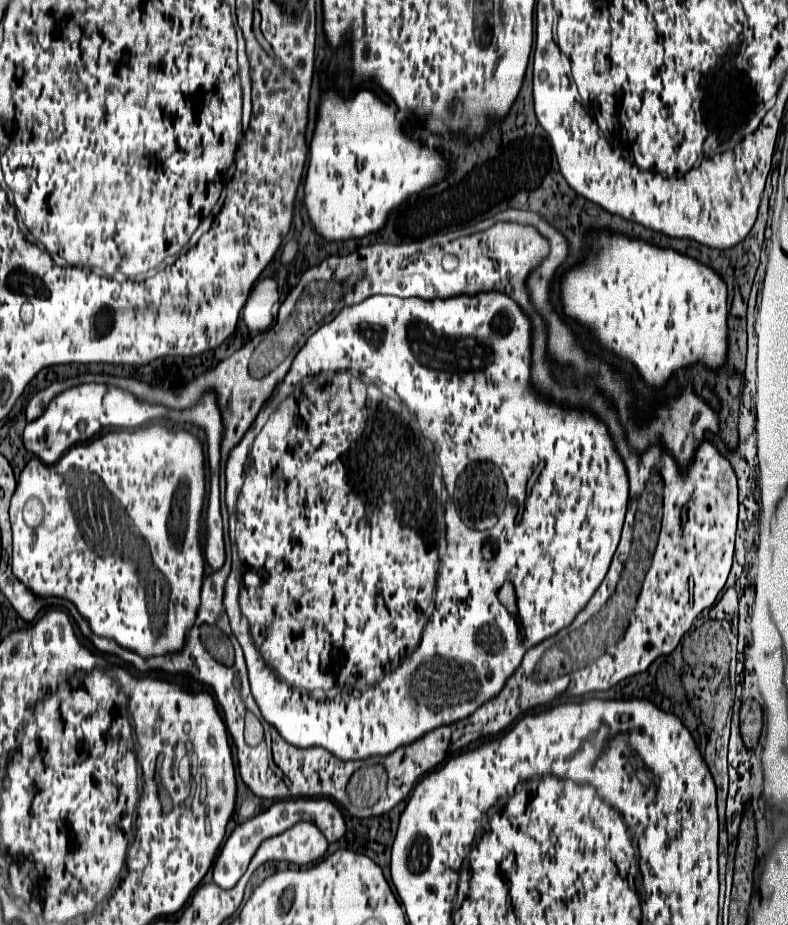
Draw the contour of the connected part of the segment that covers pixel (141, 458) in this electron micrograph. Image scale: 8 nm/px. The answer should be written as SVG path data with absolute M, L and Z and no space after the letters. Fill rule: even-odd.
M152 424L148 428L138 428L136 432L106 432L92 442L78 444L76 448L68 450L56 464L46 466L38 458L32 458L26 468L22 470L18 478L18 488L14 492L12 504L10 504L10 522L12 522L12 534L14 534L14 554L12 554L12 572L14 576L36 596L48 598L48 596L58 596L66 598L76 604L78 612L90 622L90 628L94 634L112 638L120 646L138 652L140 656L160 656L166 652L178 652L182 650L184 638L188 630L194 624L196 610L200 604L200 586L202 586L202 576L204 576L204 556L200 548L200 528L202 528L202 502L204 502L204 454L200 442L184 432L176 430L170 432L168 428L160 424ZM36 498L42 502L42 522L38 526L28 526L24 522L24 504Z

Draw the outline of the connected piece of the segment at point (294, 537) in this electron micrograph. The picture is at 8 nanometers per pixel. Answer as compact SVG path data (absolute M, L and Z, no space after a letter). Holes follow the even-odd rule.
M480 292L476 296L454 296L454 298L436 298L436 300L422 300L422 298L396 298L396 296L370 296L368 300L360 302L360 304L354 304L354 306L344 306L336 318L328 324L322 324L312 336L308 336L304 348L300 348L300 352L296 354L294 362L292 362L292 368L288 370L288 374L284 376L284 380L276 386L276 392L272 394L272 397L262 407L255 422L245 433L244 438L240 444L236 444L236 448L232 448L230 456L226 464L226 493L225 501L230 517L238 518L236 520L236 526L229 526L229 534L231 539L236 539L236 548L233 548L232 554L232 568L226 584L224 584L224 608L226 608L226 614L230 618L230 624L232 624L232 634L238 636L238 642L244 650L244 656L246 656L246 666L248 666L248 678L250 678L250 688L252 688L252 696L264 716L264 720L274 726L278 730L278 734L292 746L296 748L312 748L312 746L322 746L326 748L328 752L332 752L336 758L340 760L362 760L362 758L370 758L370 756L388 756L392 754L396 748L404 746L404 744L412 744L416 740L420 740L420 736L428 734L432 728L440 728L442 724L454 724L456 720L464 720L464 716L472 716L472 712L476 712L476 708L480 708L482 704L486 704L488 700L492 700L492 696L500 694L500 688L504 688L504 684L508 682L508 676L512 676L512 672L516 672L516 668L520 666L520 660L524 658L524 652L528 652L528 648L534 648L536 644L540 644L542 640L558 634L562 628L570 626L572 620L576 618L576 614L590 602L590 598L594 596L594 592L598 590L598 586L602 584L608 568L610 568L610 562L612 562L612 556L616 552L616 546L618 546L618 540L620 540L620 532L622 532L622 524L624 524L624 514L626 514L626 504L628 504L628 476L626 476L626 468L620 460L620 456L616 454L614 446L612 446L612 438L606 430L606 426L596 420L594 416L586 414L586 412L578 412L578 410L564 410L552 402L544 402L528 384L530 380L530 322L528 318L522 314L522 310L518 308L518 304L508 298L506 294L500 294L500 292ZM544 462L544 472L540 472L536 484L532 486L530 494L528 494L528 482L532 478L532 474L536 472L538 464ZM444 484L446 484L446 490L450 494L450 500L452 504L446 506L446 520L444 520L444 498L442 498L442 492L444 492ZM446 524L448 524L448 550L446 550L446 556L438 558L438 552L440 548L444 548L446 544ZM506 580L512 580L514 586L516 586L516 594L518 594L518 618L524 626L524 636L518 636L518 626L516 626L516 620L510 618L508 610L500 604L498 600L498 590L502 588L502 584ZM432 596L434 596L434 614L432 618L426 616L426 610L430 608L432 604Z

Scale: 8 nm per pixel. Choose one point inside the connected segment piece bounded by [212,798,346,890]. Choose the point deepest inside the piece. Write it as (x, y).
(232, 861)

